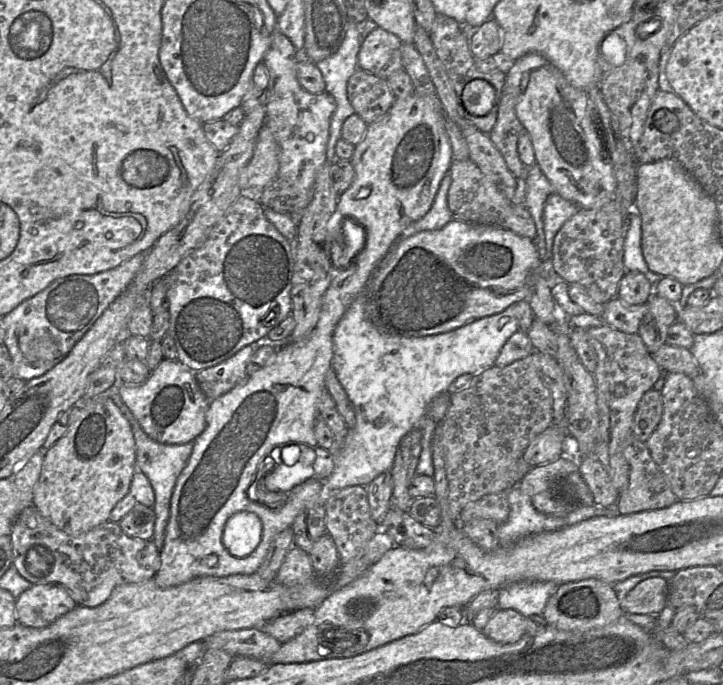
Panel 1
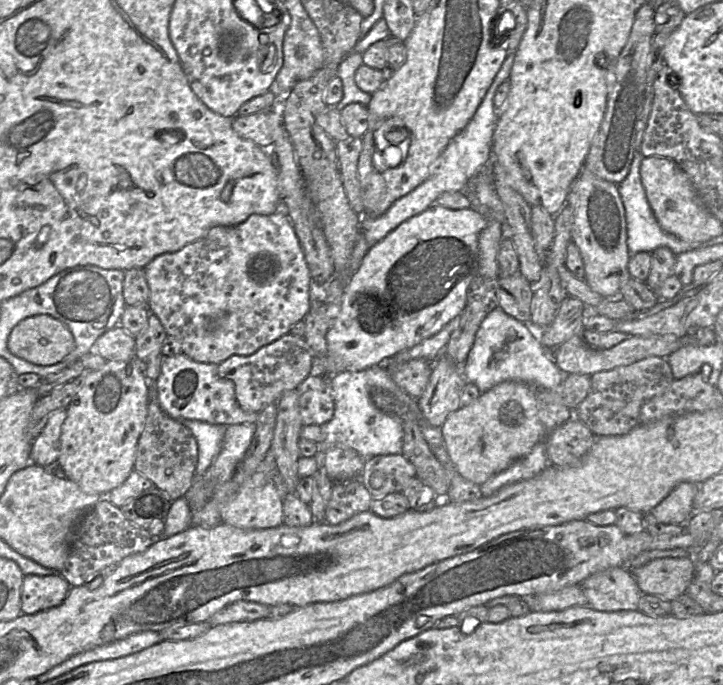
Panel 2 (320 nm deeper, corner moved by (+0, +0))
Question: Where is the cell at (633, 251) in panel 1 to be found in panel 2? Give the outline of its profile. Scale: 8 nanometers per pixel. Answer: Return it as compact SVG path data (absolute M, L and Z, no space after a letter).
M635 149L634 158L626 178L618 185L620 197L622 199L627 225L627 245L629 252L633 255L639 252L652 253L659 247L668 247L675 255L683 252L702 249L704 245L702 242L687 242L677 236L664 231L649 205L646 197L645 189L643 187L640 175L640 167L644 156L640 150Z

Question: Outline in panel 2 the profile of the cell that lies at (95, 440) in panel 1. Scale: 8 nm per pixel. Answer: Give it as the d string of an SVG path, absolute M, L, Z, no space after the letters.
M137 357L131 362L107 361L105 365L99 370L85 371L84 375L82 376L81 388L67 407L67 418L62 425L57 464L61 466L65 472L66 478L75 482L85 493L98 495L101 497L105 497L112 489L124 483L131 472L134 470L138 441L145 427L148 414L148 402L149 389L148 380L145 376L145 363Z

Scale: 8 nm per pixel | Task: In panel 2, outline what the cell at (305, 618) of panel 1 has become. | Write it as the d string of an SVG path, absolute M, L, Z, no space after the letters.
M240 600L216 612L207 621L213 627L233 622L277 619L289 614L294 608L289 604L266 605Z

